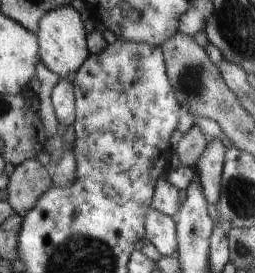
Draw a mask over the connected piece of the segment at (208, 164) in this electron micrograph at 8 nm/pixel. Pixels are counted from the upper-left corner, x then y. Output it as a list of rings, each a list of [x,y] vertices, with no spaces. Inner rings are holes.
[[[211,138],[208,140],[204,155],[200,157],[196,165],[204,196],[211,205],[217,205],[219,201],[221,176],[227,150],[228,148],[221,139]]]

